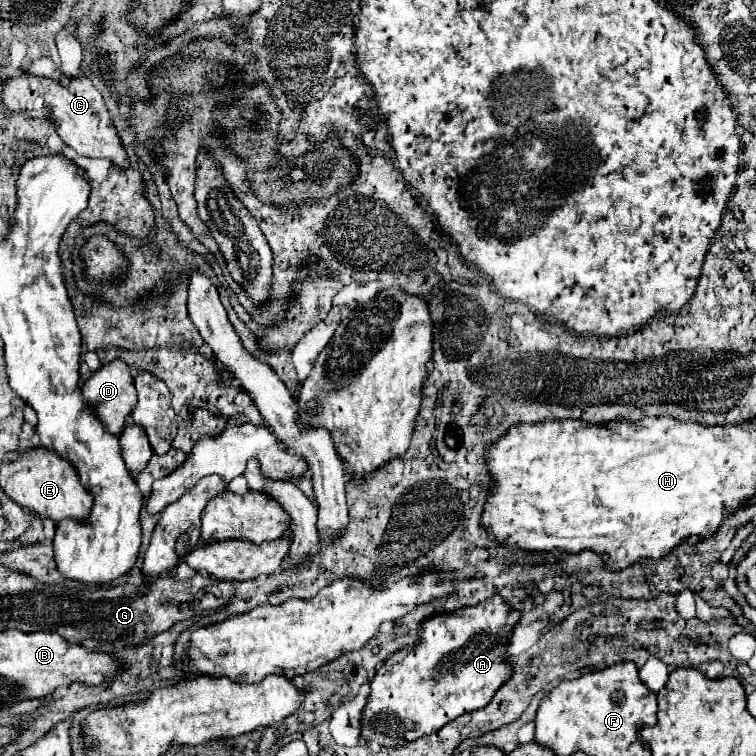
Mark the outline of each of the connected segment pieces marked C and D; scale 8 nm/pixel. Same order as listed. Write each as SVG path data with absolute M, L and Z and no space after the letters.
M85 75L79 79L71 79L67 85L61 85L59 79L45 77L15 77L5 87L5 105L13 111L29 111L37 117L49 117L59 133L59 137L85 157L107 157L119 171L129 169L129 159L121 137L111 123L109 111L103 103L101 93L95 89L91 79Z
M113 359L105 365L101 365L91 377L81 385L81 395L85 403L91 405L93 413L99 417L103 427L111 431L113 435L119 435L119 431L125 427L127 415L131 413L131 407L135 405L135 385L133 385L133 375L129 373L127 363L121 359Z

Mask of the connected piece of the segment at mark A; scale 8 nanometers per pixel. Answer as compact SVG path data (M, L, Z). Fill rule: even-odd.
M493 597L477 607L465 607L447 615L429 617L423 623L419 643L411 649L397 651L377 669L375 677L371 679L367 705L361 713L361 739L381 747L401 747L423 735L435 733L463 713L485 707L495 695L497 687L509 679L509 667L505 665L503 655L507 637L517 621L517 613L511 611L509 605L499 597Z

